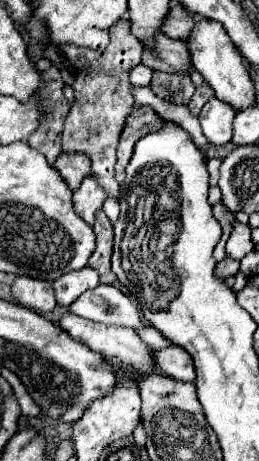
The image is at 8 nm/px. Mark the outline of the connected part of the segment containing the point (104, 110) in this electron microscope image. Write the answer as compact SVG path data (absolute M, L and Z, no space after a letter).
M117 20L109 30L109 46L105 50L85 50L77 46L63 46L63 54L77 66L77 80L73 84L75 102L65 118L63 128L63 152L85 154L93 162L93 174L97 184L109 198L119 200L119 184L113 176L115 150L123 124L133 110L129 70L141 62L141 44L131 32L131 20Z

